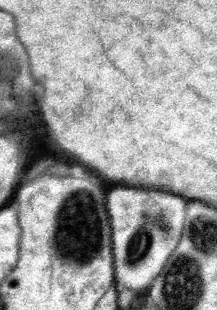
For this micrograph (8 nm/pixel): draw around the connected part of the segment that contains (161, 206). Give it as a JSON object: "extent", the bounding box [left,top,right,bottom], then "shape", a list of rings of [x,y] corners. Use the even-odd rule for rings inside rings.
{"extent":[106,185,184,292],"shape":[[[112,185],[106,200],[112,235],[112,264],[116,284],[134,292],[148,289],[172,256],[184,224],[184,202],[164,189]]]}

